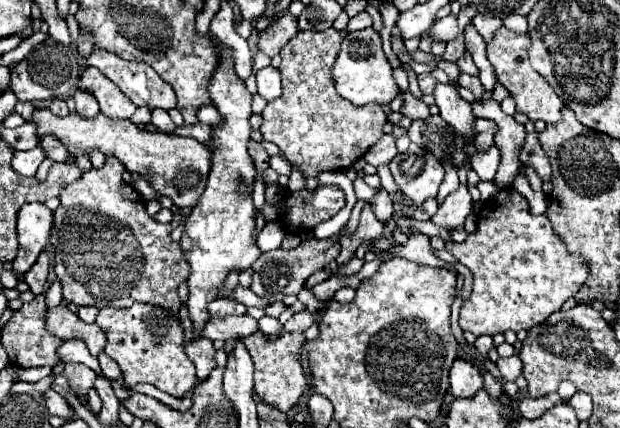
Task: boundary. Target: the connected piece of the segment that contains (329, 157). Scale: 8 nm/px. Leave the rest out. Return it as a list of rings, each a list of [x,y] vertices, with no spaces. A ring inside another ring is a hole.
[[[299,31],[281,49],[281,79],[283,95],[263,109],[261,135],[275,143],[287,161],[303,171],[305,177],[315,177],[321,171],[343,171],[357,157],[363,157],[383,137],[387,115],[381,105],[353,105],[339,97],[331,79],[331,65],[337,57],[343,31]]]

